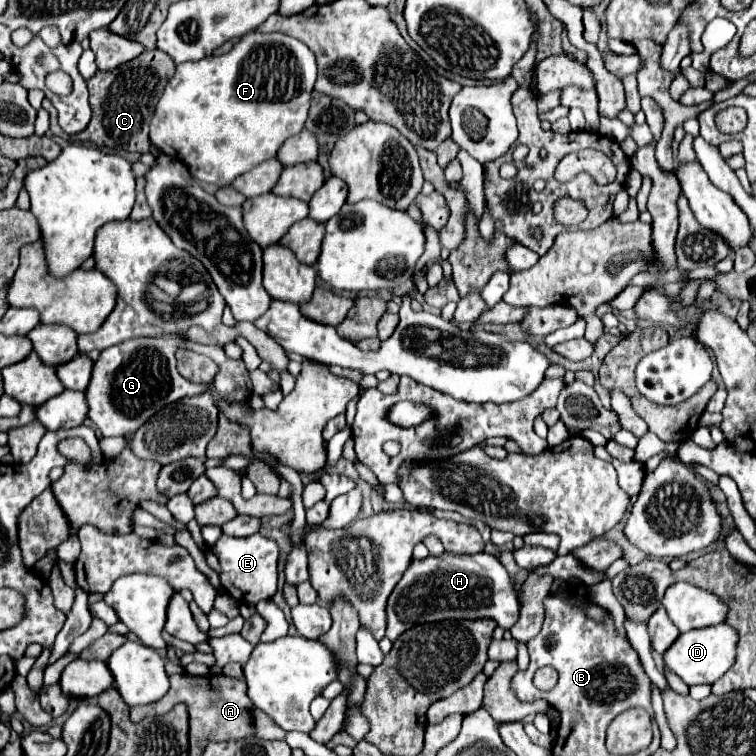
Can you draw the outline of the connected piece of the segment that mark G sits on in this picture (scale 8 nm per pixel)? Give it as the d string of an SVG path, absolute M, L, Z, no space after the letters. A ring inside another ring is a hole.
M160 335L160 337L136 337L128 339L124 343L112 345L100 353L100 359L94 363L92 379L86 389L90 413L88 417L92 423L100 429L104 437L134 433L140 425L144 425L152 413L160 411L164 405L174 403L182 397L198 395L208 389L208 385L196 385L186 381L178 369L176 369L176 349L188 347L192 351L202 351L210 359L214 359L220 367L220 373L216 375L216 381L210 385L218 393L230 393L232 389L252 389L250 377L242 361L234 361L226 357L224 349L220 345L200 345L194 341L184 339L182 335Z

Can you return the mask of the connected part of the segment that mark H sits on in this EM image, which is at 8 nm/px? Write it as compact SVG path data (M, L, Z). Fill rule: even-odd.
M446 551L438 557L412 559L402 579L406 579L406 585L396 587L388 597L386 637L390 641L396 641L398 635L414 625L438 623L444 619L494 619L498 627L510 629L520 613L510 577L490 553L470 555L470 561L464 555Z

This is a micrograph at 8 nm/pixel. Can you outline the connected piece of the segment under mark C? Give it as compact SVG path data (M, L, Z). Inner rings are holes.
M160 49L144 51L134 61L120 65L112 71L96 71L88 81L88 99L92 107L92 119L88 127L78 135L66 135L56 119L56 109L48 99L42 101L42 107L50 113L50 129L54 135L70 141L70 143L94 143L98 147L110 147L110 149L126 149L126 151L138 151L148 153L150 151L150 139L148 139L148 125L154 113L154 105L158 103L158 97L162 95L162 89L166 87L168 79L174 75L174 61L170 55L162 53Z

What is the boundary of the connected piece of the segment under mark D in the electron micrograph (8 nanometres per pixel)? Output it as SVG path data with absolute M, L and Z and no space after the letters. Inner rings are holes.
M720 623L704 629L692 629L682 633L674 641L674 645L664 653L664 665L670 667L676 675L680 675L686 685L696 685L696 683L712 685L734 665L736 643L738 643L738 633L728 623Z

